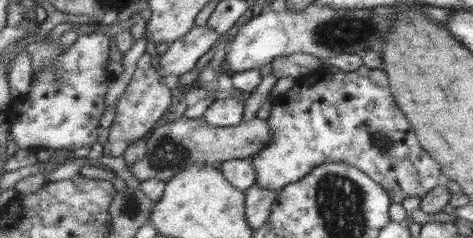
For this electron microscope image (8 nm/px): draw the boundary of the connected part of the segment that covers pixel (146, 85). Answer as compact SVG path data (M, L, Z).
M145 52L138 62L137 70L133 74L131 84L129 84L127 90L119 97L115 118L109 127L107 142L103 146L103 154L105 156L111 156L111 158L123 157L125 150L131 144L148 136L155 130L153 126L159 122L159 118L167 112L167 108L173 102L171 90L170 78L161 75L157 69L151 66L151 56Z

